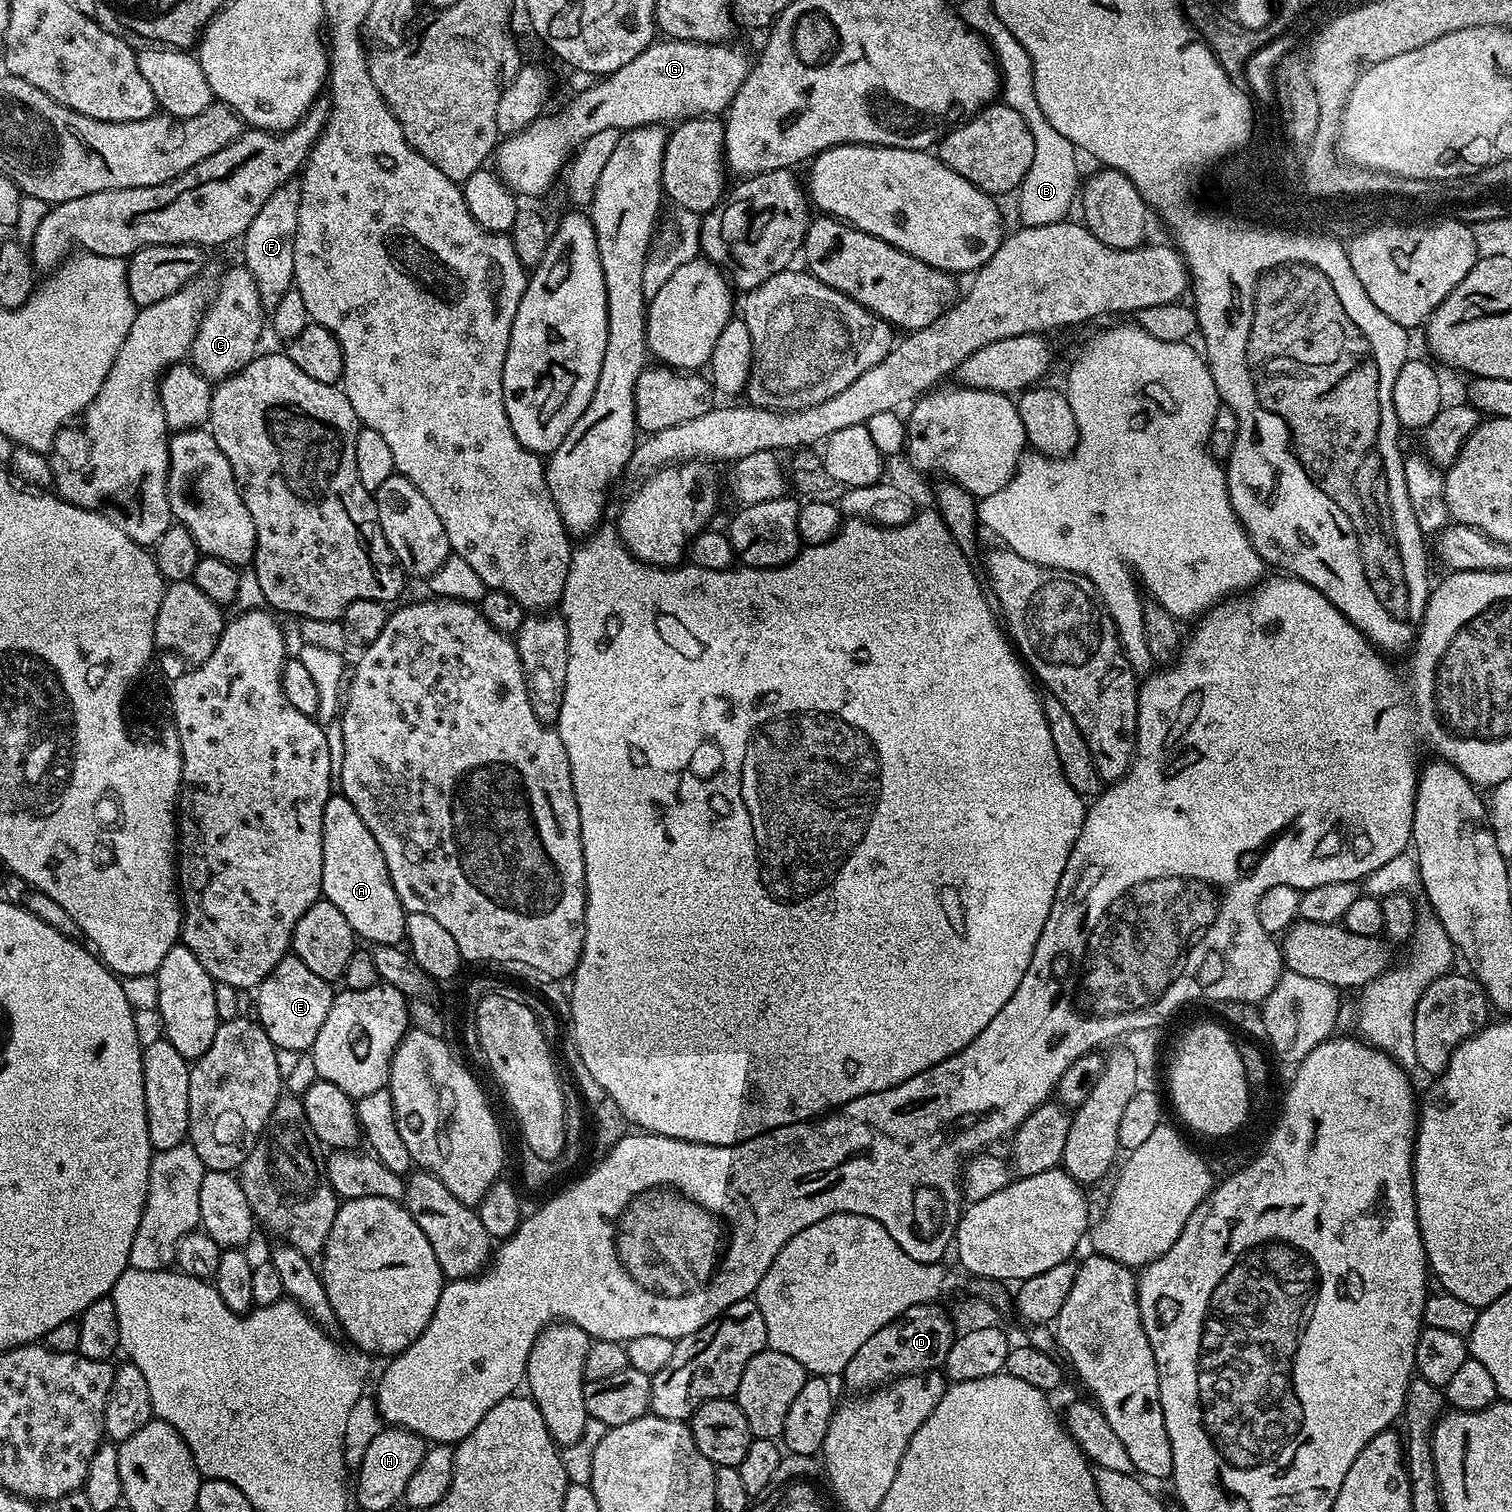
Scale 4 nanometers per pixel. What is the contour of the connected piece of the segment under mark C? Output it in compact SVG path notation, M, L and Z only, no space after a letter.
M243 266L232 268L215 289L208 311L200 320L200 329L190 349L190 363L210 382L219 382L242 370L261 351L260 335L266 332L266 309L258 298L258 286Z

